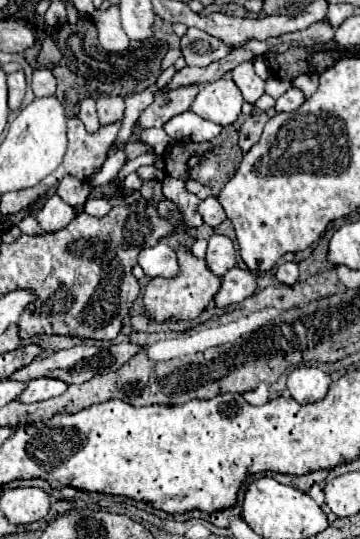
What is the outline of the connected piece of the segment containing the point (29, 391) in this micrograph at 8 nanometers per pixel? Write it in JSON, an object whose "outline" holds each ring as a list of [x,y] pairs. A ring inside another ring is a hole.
{"outline":[[[35,378],[33,382],[27,382],[27,388],[19,396],[19,400],[31,404],[31,402],[61,396],[65,390],[67,390],[67,382],[61,382],[59,378]]]}

